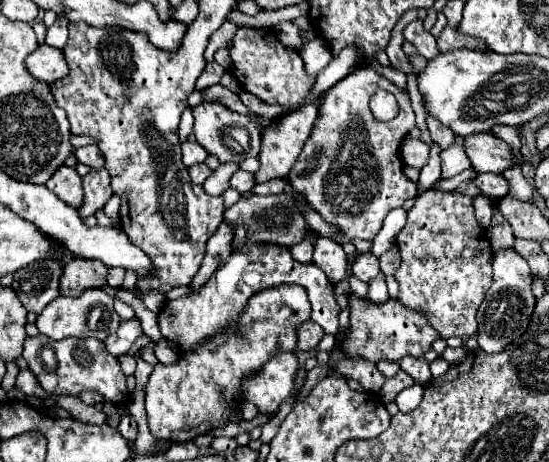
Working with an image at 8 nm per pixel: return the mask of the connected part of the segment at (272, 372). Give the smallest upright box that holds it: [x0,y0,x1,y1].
[244,353,298,413]

